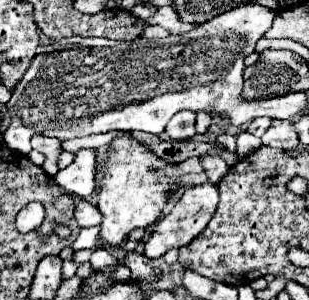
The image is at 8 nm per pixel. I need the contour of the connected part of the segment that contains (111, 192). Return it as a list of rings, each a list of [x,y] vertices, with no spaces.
[[[119,133],[109,145],[107,159],[103,161],[103,179],[99,189],[99,211],[103,213],[101,237],[107,245],[119,247],[123,239],[137,227],[147,229],[157,221],[167,199],[173,191],[185,185],[207,183],[205,171],[197,157],[183,161],[183,165],[173,165],[157,157],[147,145],[137,141],[131,133]]]

